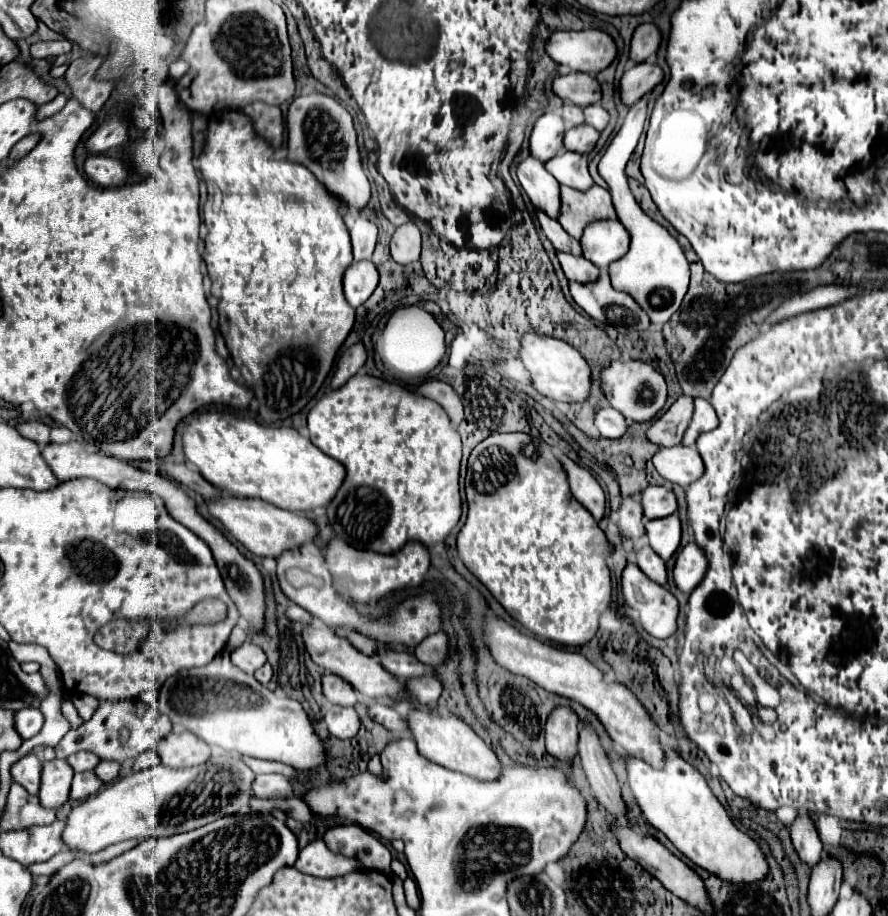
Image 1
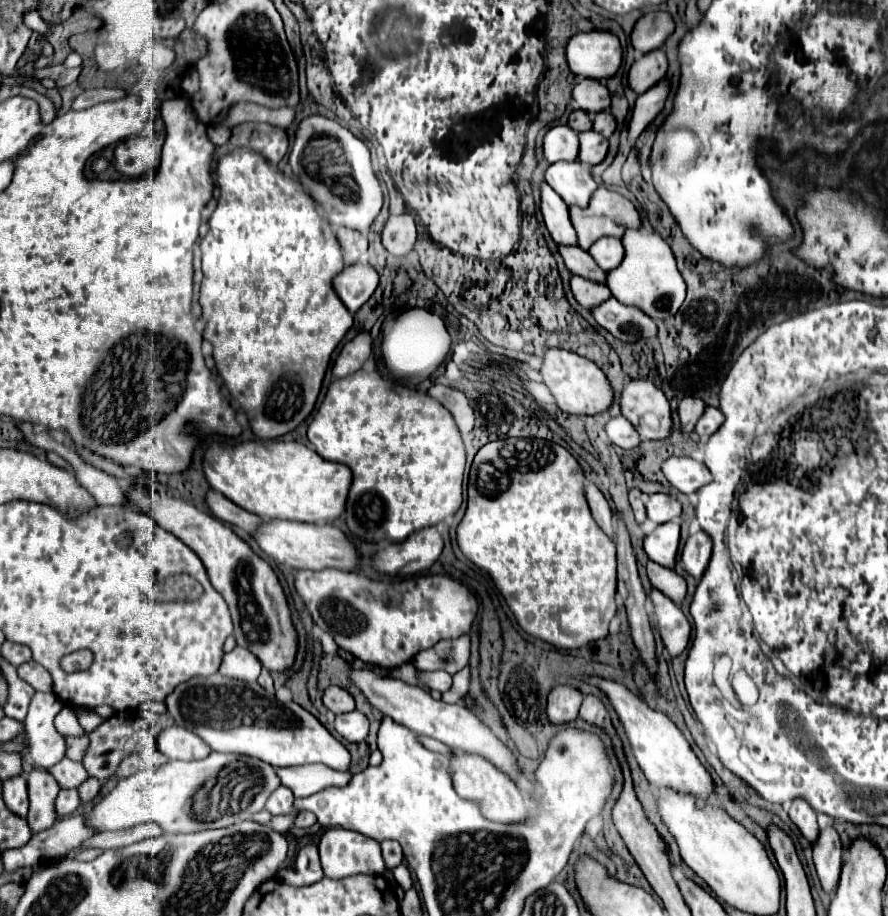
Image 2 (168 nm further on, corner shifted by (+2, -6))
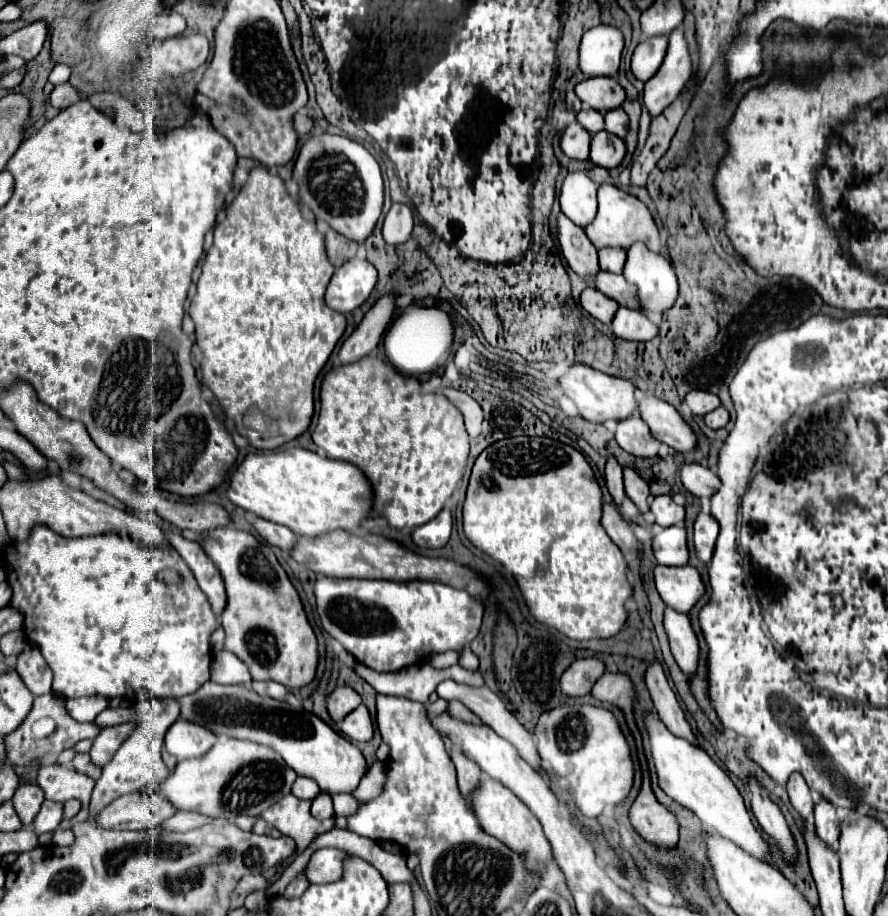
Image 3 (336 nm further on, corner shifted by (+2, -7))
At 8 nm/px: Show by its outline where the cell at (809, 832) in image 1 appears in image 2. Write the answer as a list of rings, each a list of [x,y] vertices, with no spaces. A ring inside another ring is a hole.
[[[795,799],[795,801],[791,803],[789,817],[793,819],[793,823],[801,829],[801,833],[803,833],[809,841],[815,841],[815,839],[817,839],[817,835],[819,835],[817,817],[815,817],[815,811],[809,807],[809,803],[805,803],[805,799]]]

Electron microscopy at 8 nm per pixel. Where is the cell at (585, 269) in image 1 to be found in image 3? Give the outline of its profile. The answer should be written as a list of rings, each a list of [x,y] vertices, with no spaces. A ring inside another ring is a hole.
[[[587,286],[581,292],[581,306],[599,322],[609,324],[613,320],[613,312],[619,308],[619,304],[615,300],[609,300],[605,294],[597,292],[595,288]]]

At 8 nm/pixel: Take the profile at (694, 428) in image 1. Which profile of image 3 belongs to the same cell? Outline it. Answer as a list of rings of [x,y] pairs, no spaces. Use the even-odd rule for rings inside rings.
[[[719,406],[717,410],[713,410],[713,412],[709,412],[709,414],[705,414],[705,424],[709,426],[709,428],[713,428],[713,430],[719,430],[719,428],[723,428],[727,422],[729,422],[729,412],[723,408],[723,406]]]

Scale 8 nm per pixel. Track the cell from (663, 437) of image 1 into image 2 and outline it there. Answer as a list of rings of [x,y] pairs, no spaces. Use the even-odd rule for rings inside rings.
[[[685,397],[681,403],[679,403],[679,419],[681,419],[681,427],[683,431],[691,433],[695,423],[699,421],[699,417],[703,415],[705,411],[705,401],[699,399],[699,397]]]

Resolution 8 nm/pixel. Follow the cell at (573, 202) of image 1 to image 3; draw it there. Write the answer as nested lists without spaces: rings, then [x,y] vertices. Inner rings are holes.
[[[601,184],[599,192],[599,210],[593,222],[589,222],[583,230],[587,234],[587,238],[591,240],[591,244],[599,250],[603,246],[617,246],[617,248],[629,248],[633,242],[641,240],[645,242],[649,248],[653,248],[653,252],[659,252],[659,230],[651,218],[651,212],[647,210],[647,206],[643,202],[639,202],[635,196],[619,190],[617,186],[611,184]]]

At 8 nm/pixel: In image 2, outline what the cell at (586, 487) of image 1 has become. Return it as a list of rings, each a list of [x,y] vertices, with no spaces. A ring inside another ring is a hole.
[[[591,481],[585,483],[585,497],[587,497],[587,503],[591,507],[595,523],[603,529],[605,535],[611,537],[613,535],[613,513],[611,513],[607,499],[603,497],[603,493]]]

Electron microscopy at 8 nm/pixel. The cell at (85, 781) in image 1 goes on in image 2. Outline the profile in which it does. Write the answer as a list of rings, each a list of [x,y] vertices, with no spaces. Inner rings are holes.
[[[63,789],[63,791],[59,791],[57,801],[55,801],[55,813],[57,813],[57,817],[71,815],[79,805],[81,805],[81,801],[77,795],[77,789]]]

